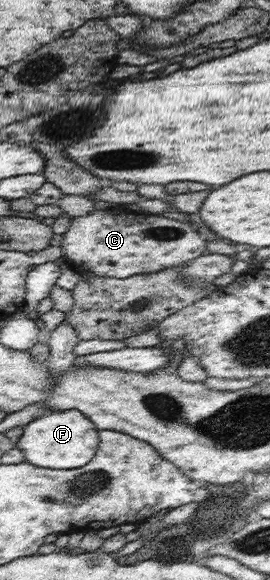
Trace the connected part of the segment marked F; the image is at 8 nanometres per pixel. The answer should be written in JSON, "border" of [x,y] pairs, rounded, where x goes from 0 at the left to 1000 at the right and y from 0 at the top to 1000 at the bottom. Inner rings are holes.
{"border":[[[193,709],[85,740],[67,760],[96,797],[193,810],[278,810],[311,805],[363,778],[363,740],[296,709]]]}

